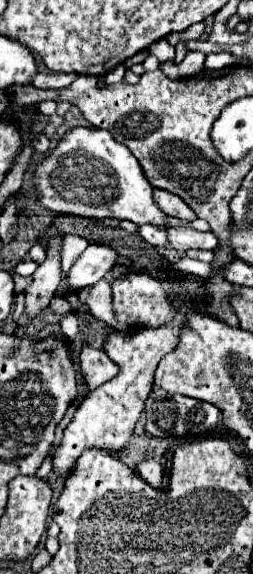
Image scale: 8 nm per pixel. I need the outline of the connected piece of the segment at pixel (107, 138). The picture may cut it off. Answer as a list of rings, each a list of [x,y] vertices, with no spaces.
[[[75,127],[69,131],[57,149],[49,153],[47,159],[37,163],[35,171],[35,195],[37,201],[53,213],[89,217],[89,219],[127,219],[135,225],[157,225],[167,231],[167,239],[173,249],[209,249],[217,247],[217,237],[209,233],[195,231],[191,227],[173,227],[169,225],[165,213],[157,207],[153,199],[153,187],[145,181],[141,173],[141,165],[133,157],[133,153],[117,143],[111,133],[103,129],[85,129]]]

